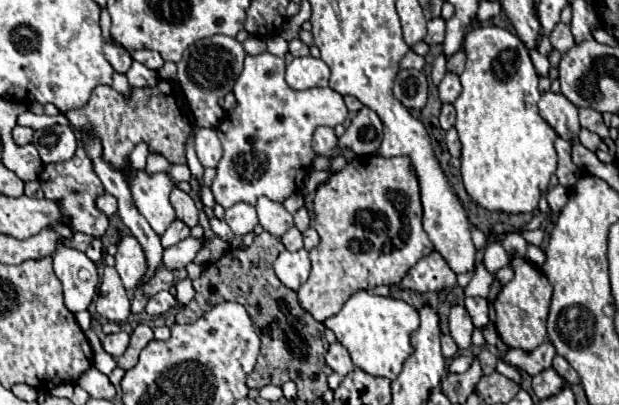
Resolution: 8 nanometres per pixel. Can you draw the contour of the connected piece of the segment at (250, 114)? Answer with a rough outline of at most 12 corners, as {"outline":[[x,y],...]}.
{"outline":[[248,56],[216,128],[222,208],[302,188],[332,88],[292,90],[284,60]]}

